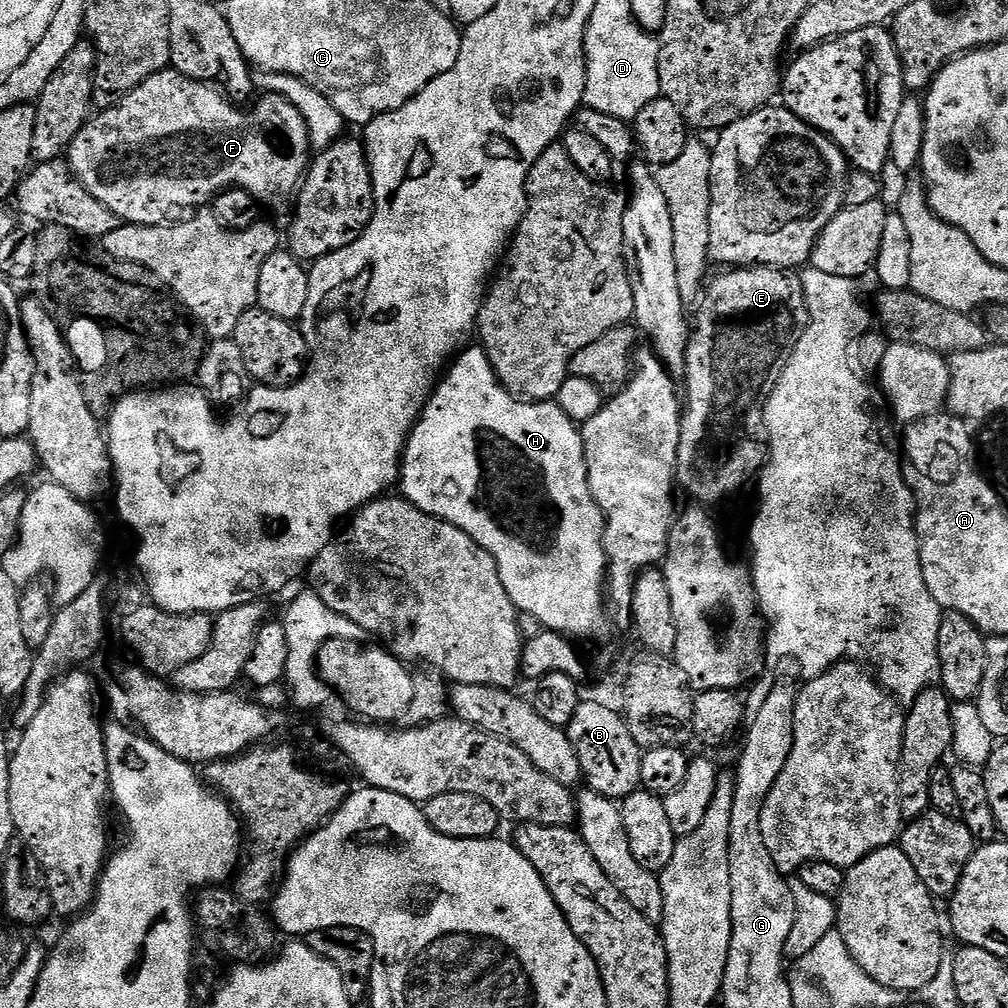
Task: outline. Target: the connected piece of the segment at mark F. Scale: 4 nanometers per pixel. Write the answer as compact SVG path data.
M175 70L159 72L150 78L146 78L146 82L142 82L142 86L138 86L130 94L123 96L115 106L103 109L99 114L96 114L100 116L93 115L91 119L89 119L82 131L74 138L72 145L68 147L66 153L68 166L84 189L92 194L98 202L102 202L102 206L106 206L106 210L110 210L114 213L117 221L125 224L155 226L169 223L169 221L173 219L171 216L174 215L175 212L184 212L180 214L188 214L193 210L203 209L205 206L211 205L212 201L215 200L221 192L226 192L230 188L241 188L242 190L246 190L258 202L265 202L264 200L280 200L283 196L288 195L291 197L293 193L300 188L301 181L304 179L305 172L308 171L310 163L308 123L299 116L296 107L286 98L273 96L271 94L264 94L261 95L261 97L260 101L257 99L255 103L251 105L253 108L250 109L249 112L243 112L243 110L240 109L243 107L237 106L224 95L223 91L217 90L213 85L204 84L200 80L191 80Z

